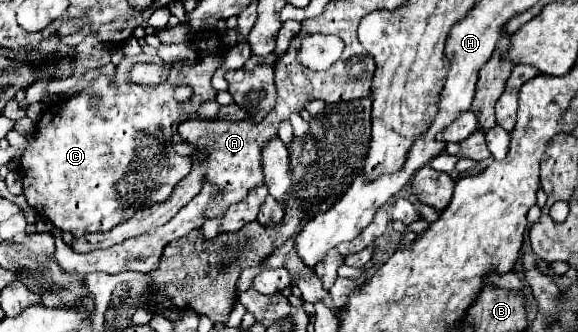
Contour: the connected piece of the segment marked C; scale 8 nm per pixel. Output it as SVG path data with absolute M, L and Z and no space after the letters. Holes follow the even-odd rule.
M214 48L210 52L198 50L196 62L186 60L178 64L178 78L170 76L168 80L154 86L132 86L132 84L108 86L108 82L104 82L104 76L100 76L92 86L94 92L102 94L102 102L98 106L90 106L88 90L82 90L70 100L50 104L38 122L36 142L20 158L18 172L22 176L24 196L28 204L44 220L50 220L56 228L72 232L76 238L82 238L94 232L108 232L114 226L130 220L136 212L150 208L158 202L164 202L172 194L178 180L188 174L192 164L190 156L176 154L172 144L172 126L180 114L182 116L192 114L198 110L200 102L216 98L210 78L214 70L220 66L220 62L222 62L220 48ZM176 86L190 86L194 90L192 100L178 102L174 98Z

